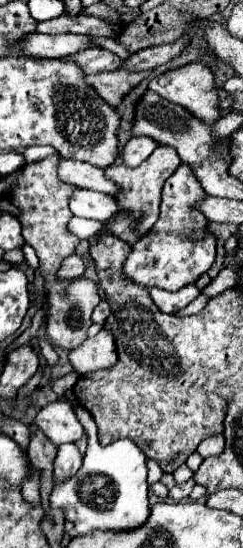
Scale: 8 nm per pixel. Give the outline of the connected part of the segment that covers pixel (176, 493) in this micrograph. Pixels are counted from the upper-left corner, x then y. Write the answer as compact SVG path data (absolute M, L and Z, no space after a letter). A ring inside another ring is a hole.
M191 477L189 481L185 481L185 483L181 483L181 485L175 485L175 487L169 491L169 497L175 499L175 501L181 501L181 499L189 497L189 493L191 493L193 487L195 487L195 479Z

